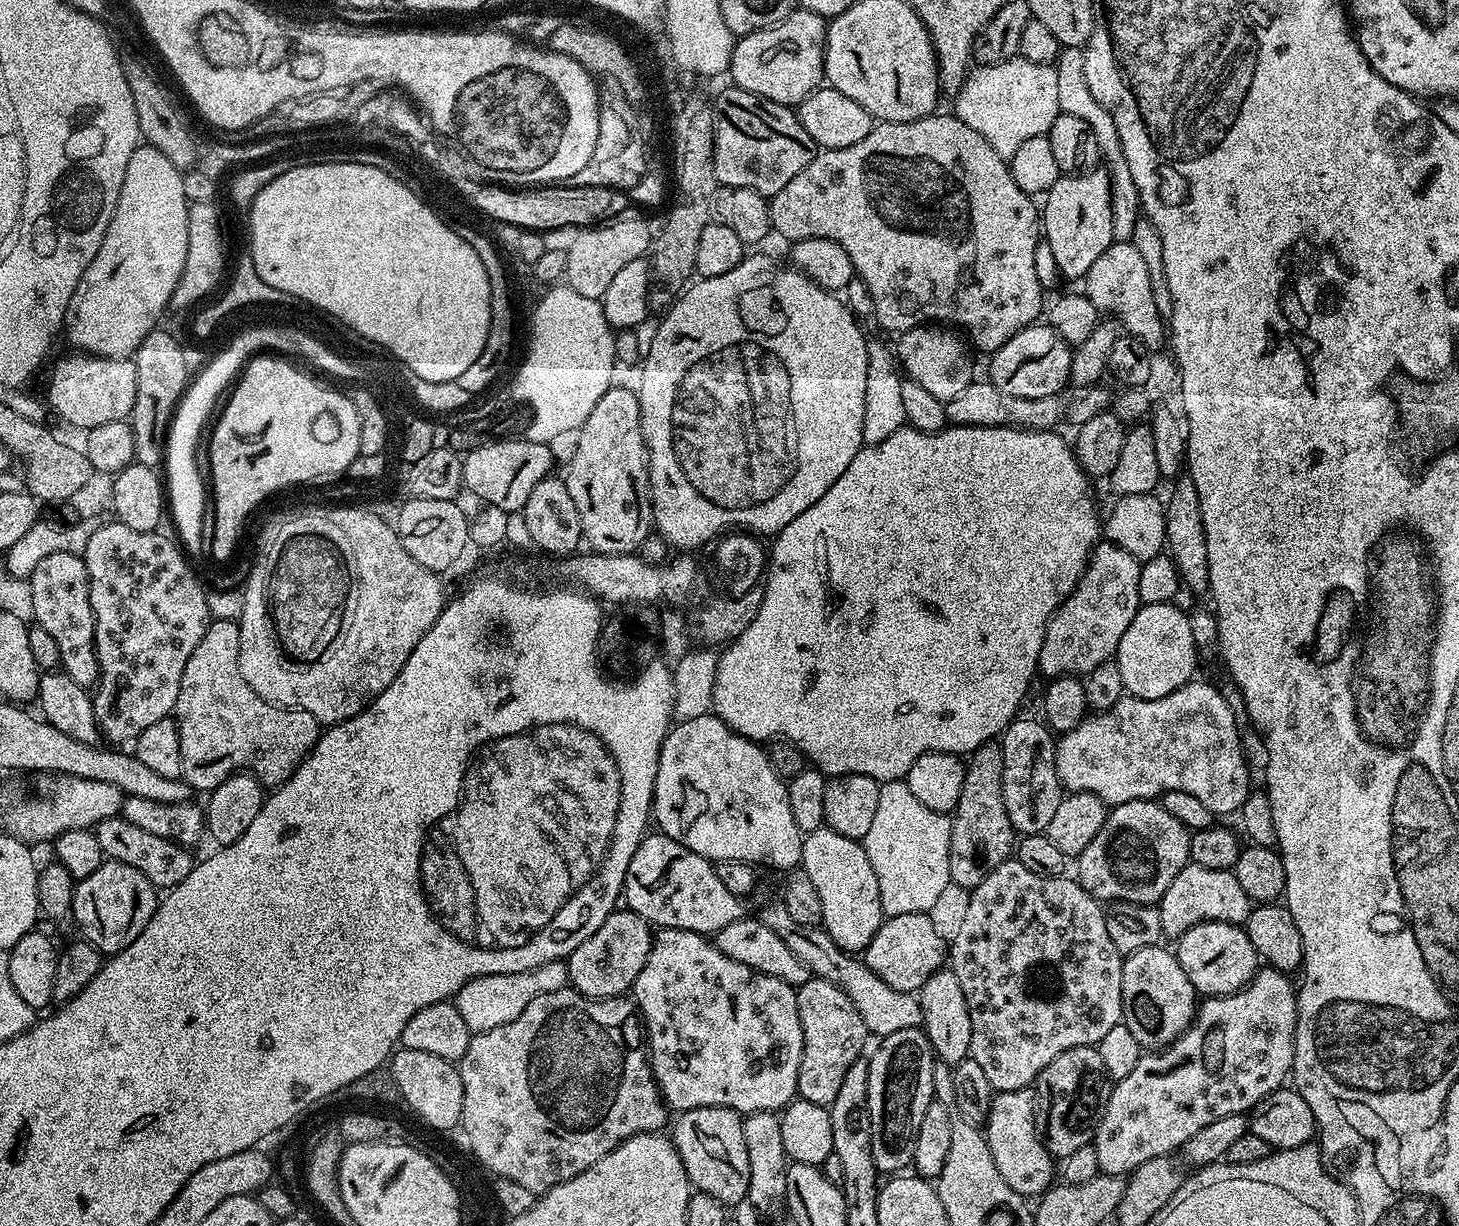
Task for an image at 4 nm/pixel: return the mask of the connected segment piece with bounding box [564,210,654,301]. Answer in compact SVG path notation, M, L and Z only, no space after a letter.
M635 210L629 211L623 216L609 220L606 224L598 224L575 233L572 245L568 248L568 257L564 260L564 272L568 275L566 284L572 287L585 298L599 301L606 294L606 286L610 286L611 280L616 277L618 270L626 266L629 262L641 259L649 251L650 241L653 239L653 229L648 229L648 224L639 216Z

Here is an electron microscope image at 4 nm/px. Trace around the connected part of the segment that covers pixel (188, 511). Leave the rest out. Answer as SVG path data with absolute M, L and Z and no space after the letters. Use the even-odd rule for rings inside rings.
M257 332L248 338L236 340L236 344L215 363L204 364L201 372L191 377L188 387L184 389L184 397L180 399L180 404L176 408L176 414L172 417L172 427L168 429L166 445L166 500L170 505L170 520L172 516L173 522L176 523L175 535L189 553L200 552L203 548L205 551L206 548L206 481L198 476L194 464L195 443L200 432L209 423L208 415L211 414L216 399L229 391L230 385L241 375L248 361L261 351L256 344L262 350L268 350L268 340L276 340L276 336L272 336L272 332Z

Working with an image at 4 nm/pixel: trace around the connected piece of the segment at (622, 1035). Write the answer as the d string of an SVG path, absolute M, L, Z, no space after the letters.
M571 986L562 990L554 990L550 994L538 994L514 1022L506 1022L502 1026L494 1026L494 1030L477 1032L469 1038L466 1052L458 1061L460 1077L462 1078L462 1114L460 1124L468 1135L468 1144L472 1152L497 1177L518 1182L526 1189L543 1194L549 1192L554 1186L582 1174L582 1170L590 1170L598 1158L606 1158L610 1150L614 1150L630 1137L643 1132L660 1132L663 1124L667 1122L669 1109L666 1107L660 1088L652 1076L652 1065L646 1047L646 1029L644 1021L633 1001L624 996L611 996L609 1000L592 1000L589 996L576 992Z

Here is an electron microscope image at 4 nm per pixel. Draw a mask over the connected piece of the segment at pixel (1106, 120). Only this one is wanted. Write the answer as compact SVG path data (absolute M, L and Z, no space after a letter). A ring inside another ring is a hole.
M1061 47L1054 67L1058 74L1060 111L1074 114L1074 118L1082 118L1082 122L1087 122L1090 125L1090 130L1094 130L1094 139L1098 141L1098 150L1110 176L1112 239L1116 242L1131 241L1135 226L1142 219L1138 186L1134 186L1134 177L1130 175L1130 166L1126 166L1126 154L1122 150L1122 142L1118 138L1118 126L1114 126L1114 118L1110 118L1110 114L1102 106L1102 102L1098 102L1098 98L1094 98L1094 94L1090 94L1090 86L1086 86L1084 49Z

